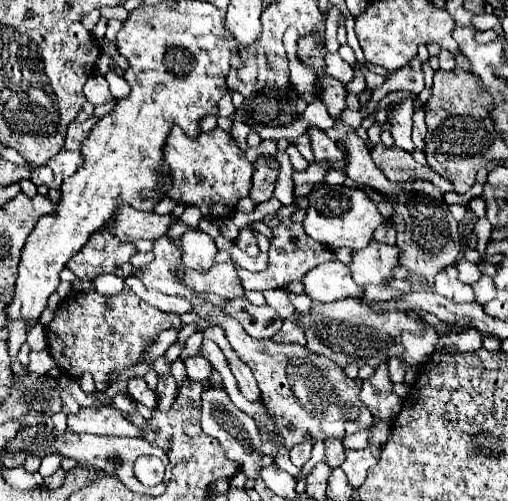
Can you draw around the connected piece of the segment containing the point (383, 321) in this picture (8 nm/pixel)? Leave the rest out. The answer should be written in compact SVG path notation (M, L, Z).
M344 298L330 304L312 302L308 314L298 314L300 326L306 334L306 348L314 354L328 356L338 366L358 364L358 366L372 366L378 368L380 362L400 356L404 350L400 344L402 330L408 332L420 332L422 320L412 320L410 316L404 316L404 312L376 312L374 308L366 306L358 298Z

